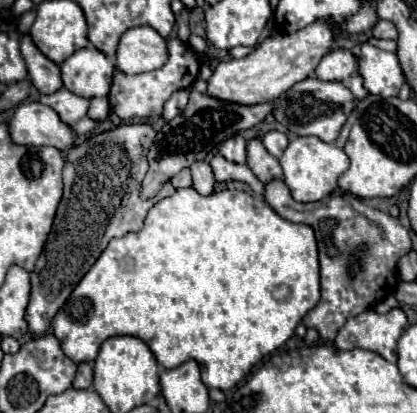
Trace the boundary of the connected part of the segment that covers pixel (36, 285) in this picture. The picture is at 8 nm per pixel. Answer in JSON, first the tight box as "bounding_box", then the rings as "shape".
{"bounding_box":[24,123,176,335],"shape":[[[148,123],[124,125],[94,135],[66,153],[64,197],[60,201],[44,251],[30,273],[32,295],[24,317],[32,333],[42,335],[50,329],[54,315],[66,303],[88,269],[96,263],[110,239],[122,237],[126,233],[138,233],[144,227],[148,209],[176,191],[170,183],[166,183],[154,199],[142,201],[138,195],[140,183],[148,169],[146,157],[142,153],[146,145],[154,141],[154,137],[156,131]]]}

